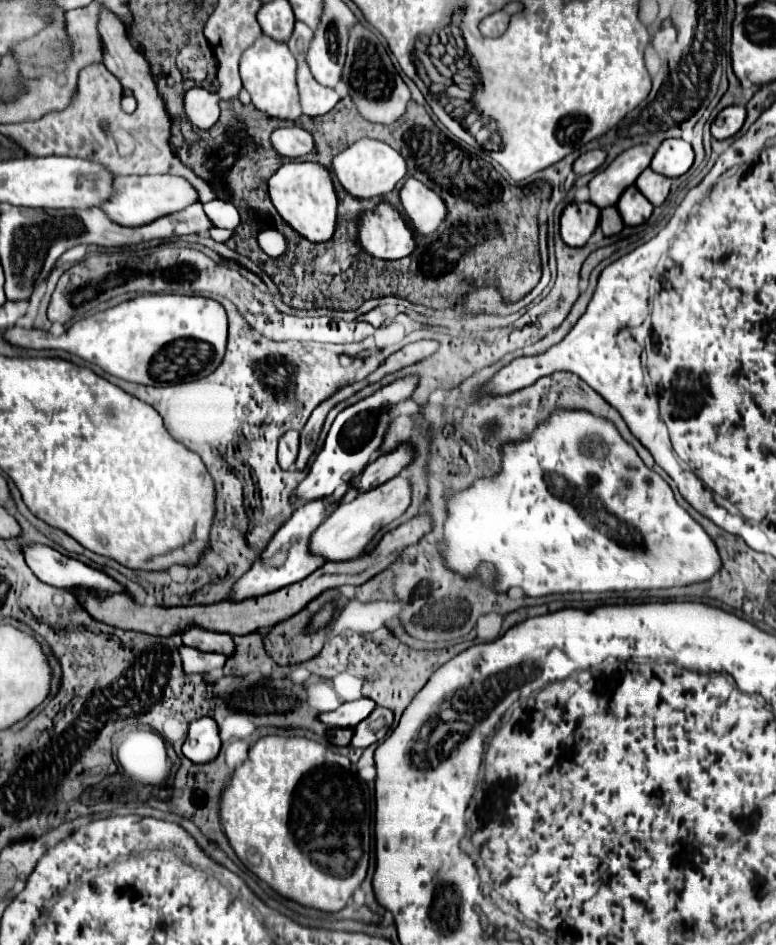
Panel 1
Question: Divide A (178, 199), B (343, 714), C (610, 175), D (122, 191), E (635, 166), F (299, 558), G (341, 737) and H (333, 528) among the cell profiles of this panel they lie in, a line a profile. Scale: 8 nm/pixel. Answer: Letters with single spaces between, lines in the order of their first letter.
A D
B
C E
F
G
H

